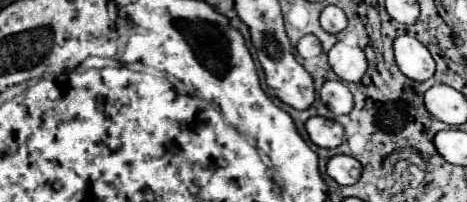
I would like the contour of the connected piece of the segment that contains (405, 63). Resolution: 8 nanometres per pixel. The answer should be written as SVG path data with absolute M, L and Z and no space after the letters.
M408 34L394 38L394 58L400 72L410 80L424 82L434 74L434 60L428 48Z

